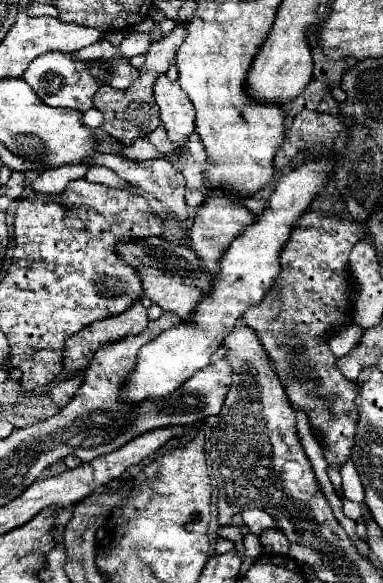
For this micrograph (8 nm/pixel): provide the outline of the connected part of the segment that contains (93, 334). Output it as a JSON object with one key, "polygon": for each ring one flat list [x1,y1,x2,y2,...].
{"polygon":[[134,300,134,308,106,320,98,320,82,328,64,344,64,366,70,372,86,370,96,354,96,350,106,342,116,342,122,336,138,334,148,324,148,308,142,300]]}

